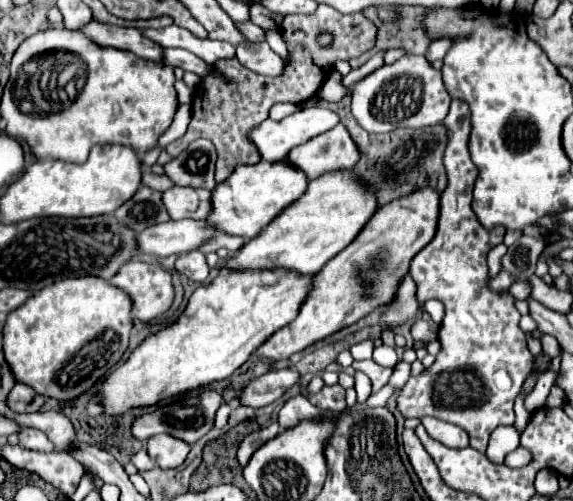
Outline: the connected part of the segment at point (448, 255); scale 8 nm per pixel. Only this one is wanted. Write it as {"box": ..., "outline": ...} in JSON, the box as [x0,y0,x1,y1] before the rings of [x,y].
{"box":[396,100,534,452],"outline":[[[452,100],[450,116],[444,120],[448,128],[448,148],[444,154],[444,166],[448,172],[448,186],[440,198],[440,220],[434,240],[422,248],[410,264],[410,272],[418,284],[418,296],[432,296],[444,302],[446,316],[438,330],[438,340],[442,350],[436,356],[436,362],[426,368],[420,376],[414,376],[406,382],[396,398],[396,408],[404,418],[422,418],[434,416],[446,422],[452,422],[464,428],[470,434],[470,446],[478,452],[486,452],[488,436],[498,426],[514,424],[514,398],[518,396],[524,380],[534,368],[534,356],[526,346],[526,334],[520,330],[520,312],[516,310],[516,298],[504,290],[494,292],[488,288],[490,274],[486,266],[486,254],[504,240],[506,228],[484,228],[472,210],[472,188],[478,178],[476,166],[468,154],[468,136],[470,136],[470,108],[462,100]]]}

